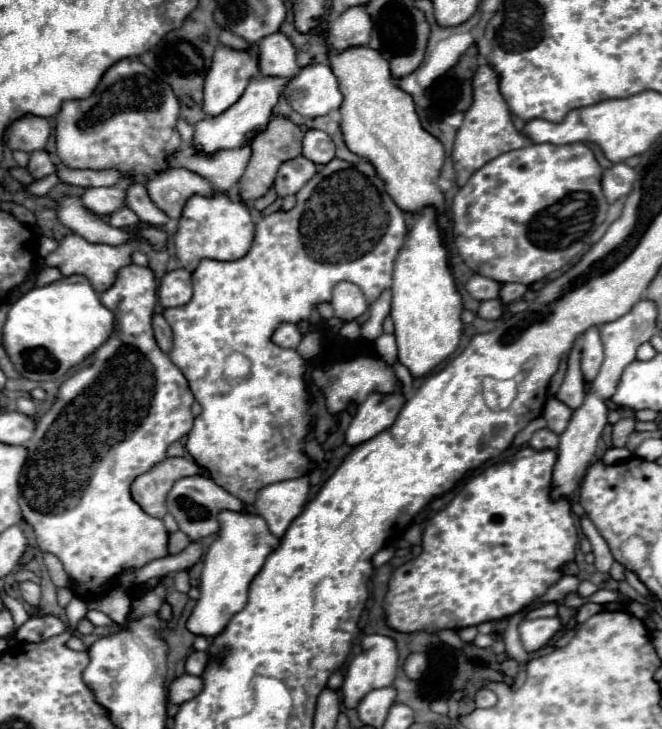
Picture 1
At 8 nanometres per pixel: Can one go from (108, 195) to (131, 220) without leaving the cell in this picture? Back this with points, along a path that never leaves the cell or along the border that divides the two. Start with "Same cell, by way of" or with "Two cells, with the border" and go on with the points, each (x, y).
Two cells, with the border (105, 218), (109, 217), (109, 214), (112, 214), (113, 212), (115, 212), (115, 210), (119, 210), (119, 208), (126, 207)

